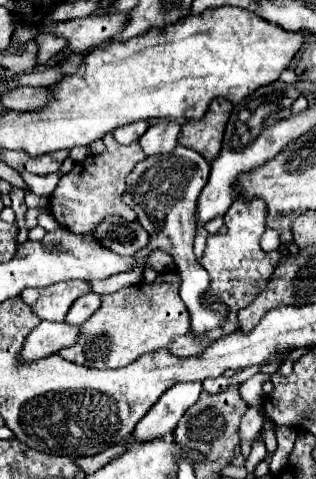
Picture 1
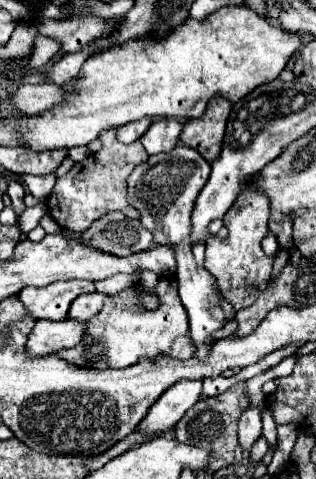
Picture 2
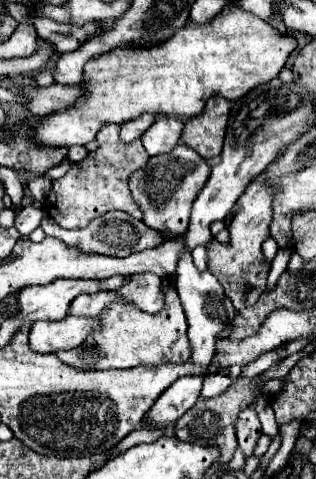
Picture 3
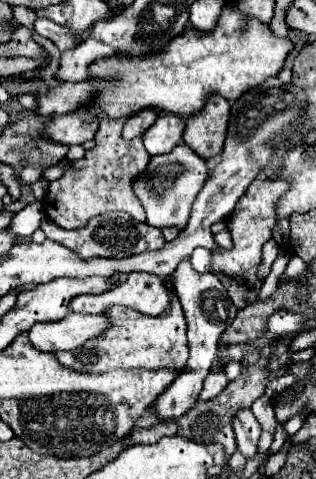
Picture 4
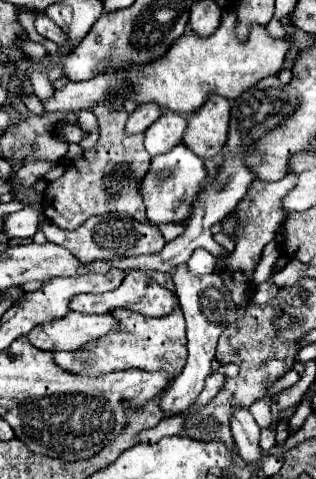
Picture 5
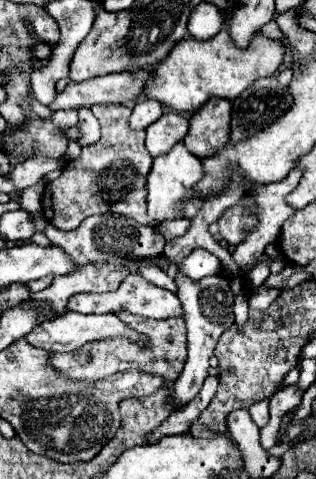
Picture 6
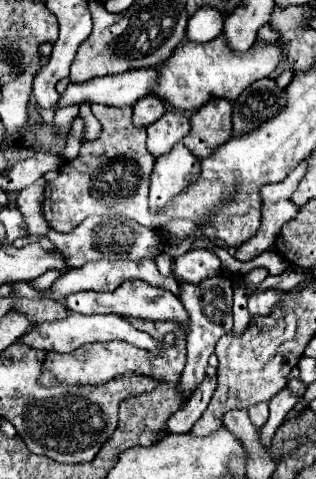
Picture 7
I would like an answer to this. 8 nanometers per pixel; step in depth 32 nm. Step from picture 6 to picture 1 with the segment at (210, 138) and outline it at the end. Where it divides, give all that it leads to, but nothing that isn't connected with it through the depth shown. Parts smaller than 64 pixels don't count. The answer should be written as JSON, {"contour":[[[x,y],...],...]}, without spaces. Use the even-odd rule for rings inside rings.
{"contour":[[[214,98],[208,112],[200,120],[188,120],[182,124],[178,142],[202,154],[206,162],[212,162],[220,154],[222,136],[230,112],[232,104],[226,98]]]}

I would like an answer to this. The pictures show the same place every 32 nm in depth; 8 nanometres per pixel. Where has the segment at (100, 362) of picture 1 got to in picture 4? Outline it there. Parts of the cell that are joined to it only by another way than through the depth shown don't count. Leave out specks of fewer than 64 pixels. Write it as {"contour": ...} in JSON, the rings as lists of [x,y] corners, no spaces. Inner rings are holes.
{"contour":[[[172,294],[172,308],[164,312],[164,316],[144,316],[130,308],[110,308],[106,316],[116,320],[116,328],[104,332],[104,336],[96,336],[88,340],[84,346],[70,352],[56,352],[56,360],[74,372],[82,374],[104,374],[118,368],[146,368],[146,370],[180,370],[188,360],[188,340],[186,340],[186,324],[180,302]]]}

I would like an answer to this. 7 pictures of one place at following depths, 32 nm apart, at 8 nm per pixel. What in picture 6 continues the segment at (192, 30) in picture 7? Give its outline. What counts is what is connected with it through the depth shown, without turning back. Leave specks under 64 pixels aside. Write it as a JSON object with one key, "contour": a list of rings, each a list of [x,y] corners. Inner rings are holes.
{"contour":[[[202,4],[196,8],[196,12],[190,14],[188,20],[188,34],[194,40],[208,40],[216,36],[222,28],[222,12],[218,8],[212,8],[212,4]]]}

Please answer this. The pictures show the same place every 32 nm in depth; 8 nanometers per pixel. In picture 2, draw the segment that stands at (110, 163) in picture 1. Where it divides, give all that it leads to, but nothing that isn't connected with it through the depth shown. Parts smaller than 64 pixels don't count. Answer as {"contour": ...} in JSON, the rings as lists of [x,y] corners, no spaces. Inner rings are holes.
{"contour":[[[116,128],[104,130],[98,140],[102,142],[102,148],[90,156],[86,156],[82,162],[76,162],[70,172],[56,180],[54,190],[46,198],[48,214],[66,230],[82,232],[88,228],[94,220],[104,216],[106,212],[124,212],[130,218],[140,218],[140,212],[130,206],[128,202],[128,190],[126,190],[126,178],[130,172],[148,160],[148,154],[144,152],[144,146],[140,146],[140,140],[132,144],[122,144],[116,138]]]}

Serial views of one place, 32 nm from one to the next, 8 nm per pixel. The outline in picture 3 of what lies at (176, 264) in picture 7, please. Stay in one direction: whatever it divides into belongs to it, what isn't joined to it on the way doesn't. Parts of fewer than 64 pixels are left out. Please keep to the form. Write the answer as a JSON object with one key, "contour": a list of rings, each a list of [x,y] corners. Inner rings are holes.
{"contour":[[[194,248],[192,250],[192,258],[194,258],[194,266],[198,270],[208,270],[208,254],[206,254],[206,248]]]}

